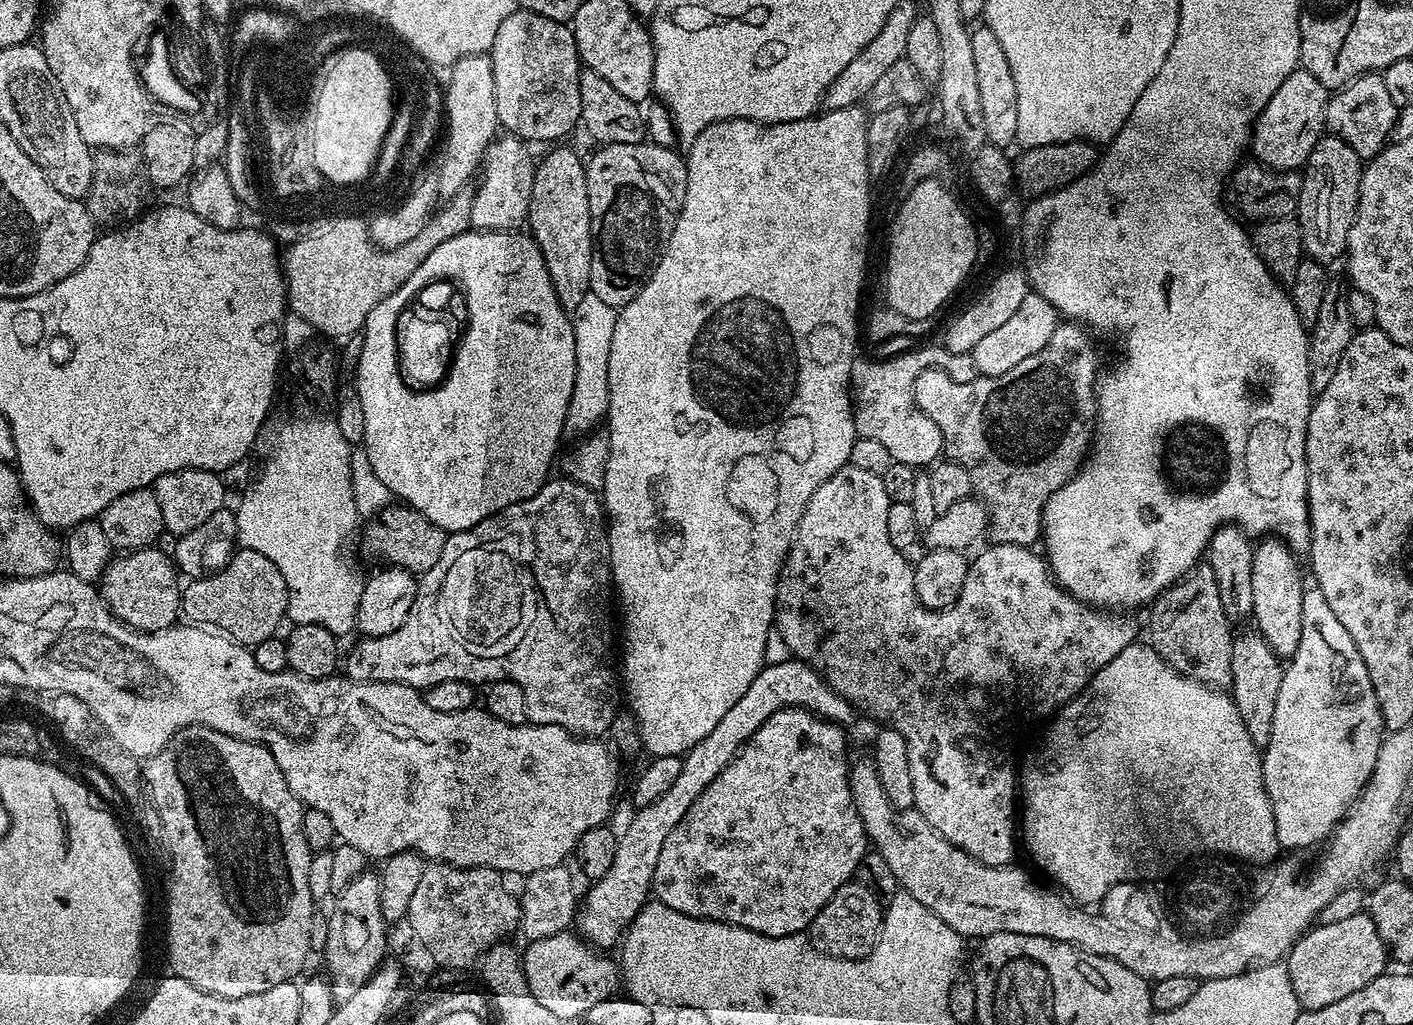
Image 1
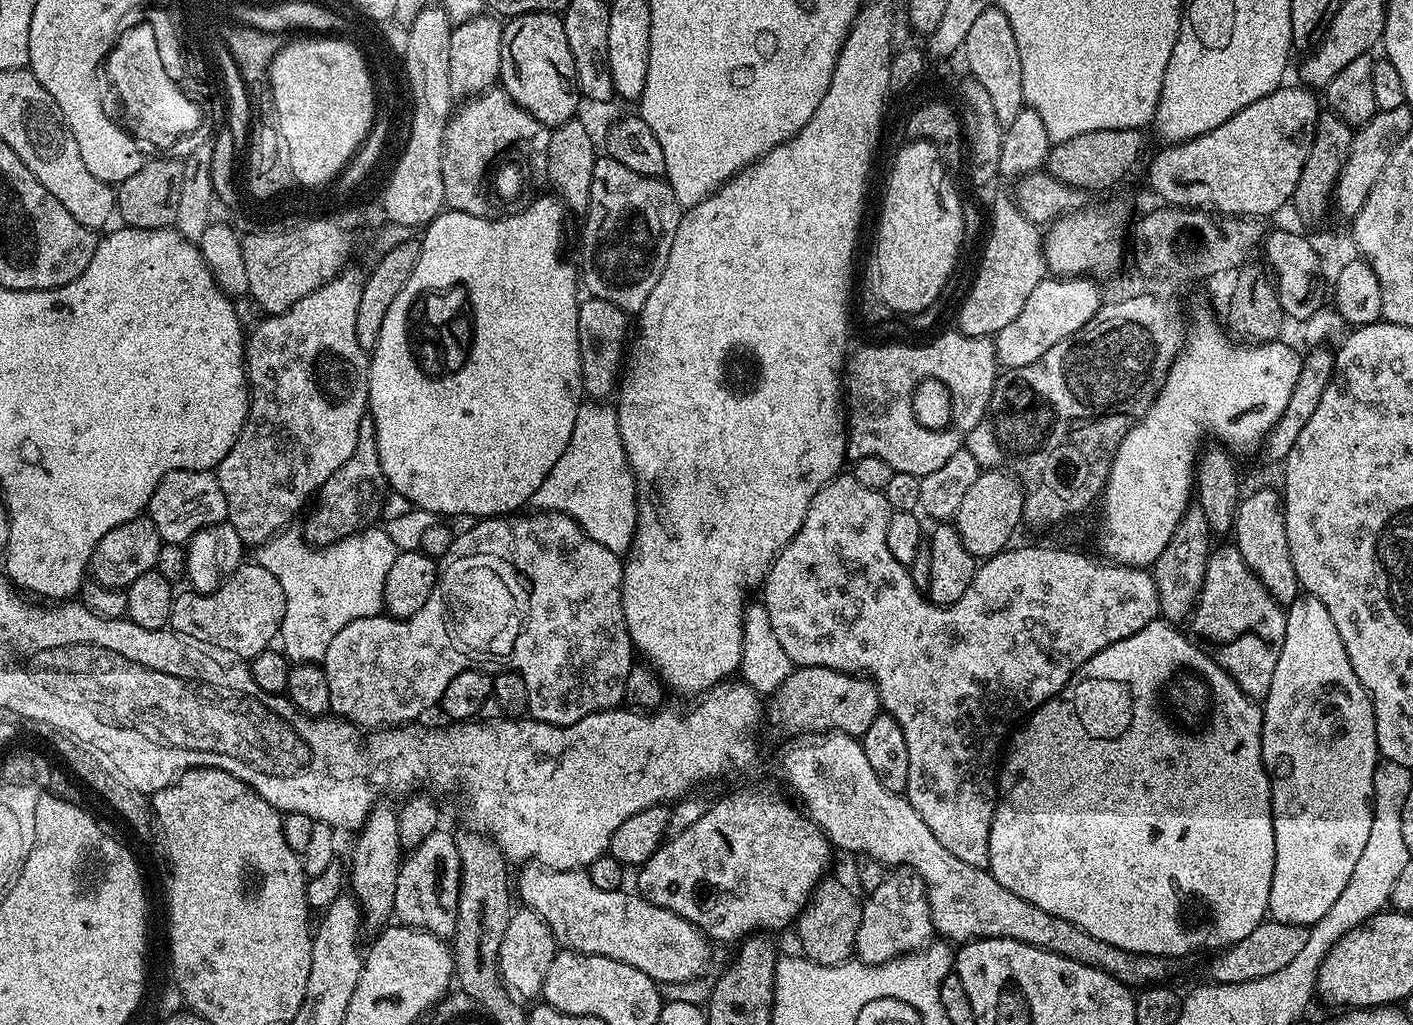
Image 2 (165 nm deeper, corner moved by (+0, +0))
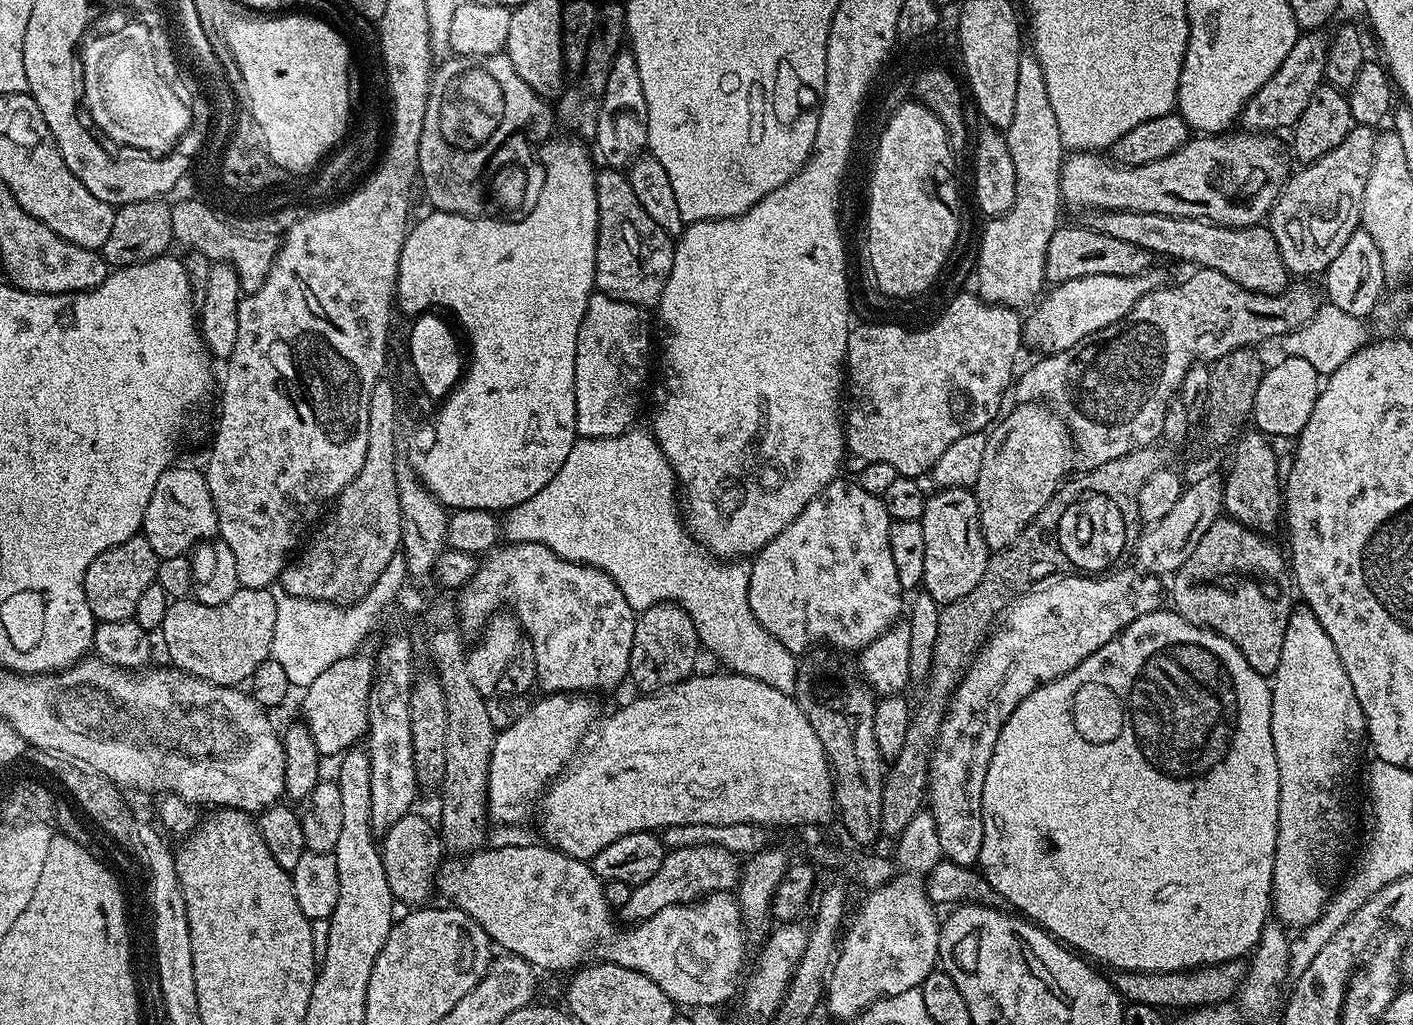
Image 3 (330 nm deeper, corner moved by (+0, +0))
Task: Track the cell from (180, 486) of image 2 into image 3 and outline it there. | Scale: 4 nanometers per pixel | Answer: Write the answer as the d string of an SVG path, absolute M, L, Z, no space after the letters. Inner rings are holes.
M169 466L154 485L154 494L146 506L142 534L158 557L183 556L191 553L197 544L211 540L218 533L218 514L210 498L203 471L197 468Z

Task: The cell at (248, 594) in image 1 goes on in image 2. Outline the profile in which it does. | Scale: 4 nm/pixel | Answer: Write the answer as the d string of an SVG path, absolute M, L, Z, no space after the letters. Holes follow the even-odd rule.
M244 562L218 590L210 593L185 590L181 596L179 593L172 601L170 628L197 642L213 640L218 647L233 652L236 655L233 657L251 658L265 652L279 637L285 614L286 594L282 594L278 578L266 566Z

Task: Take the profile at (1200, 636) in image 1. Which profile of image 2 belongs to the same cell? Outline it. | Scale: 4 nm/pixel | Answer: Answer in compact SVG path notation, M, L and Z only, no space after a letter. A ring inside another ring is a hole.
M1198 502L1189 503L1182 514L1174 534L1170 534L1170 542L1166 542L1166 550L1158 554L1156 563L1150 571L1158 586L1160 599L1160 616L1169 622L1187 621L1200 596L1202 582L1206 574L1206 566L1214 551L1214 533L1206 522L1206 514L1202 514L1202 506Z

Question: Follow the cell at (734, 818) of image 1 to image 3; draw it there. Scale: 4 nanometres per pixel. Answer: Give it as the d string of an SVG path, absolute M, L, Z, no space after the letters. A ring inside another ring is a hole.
M714 844L675 848L665 855L654 878L633 887L626 906L618 909L619 919L628 926L641 924L643 920L654 918L663 908L695 904L715 892L731 893L737 887L741 871L742 864L736 853Z

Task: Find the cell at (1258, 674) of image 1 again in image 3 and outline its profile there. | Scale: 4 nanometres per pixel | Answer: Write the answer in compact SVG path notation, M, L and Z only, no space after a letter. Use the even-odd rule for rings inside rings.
M1231 518L1215 520L1202 534L1202 542L1194 546L1194 554L1171 577L1171 607L1179 612L1191 624L1208 628L1225 636L1265 678L1271 677L1278 670L1278 658L1282 658L1282 638L1286 638L1286 622L1294 607L1294 581L1290 575L1290 564L1280 553L1276 544L1271 544L1269 537L1262 532L1255 532L1244 524Z

